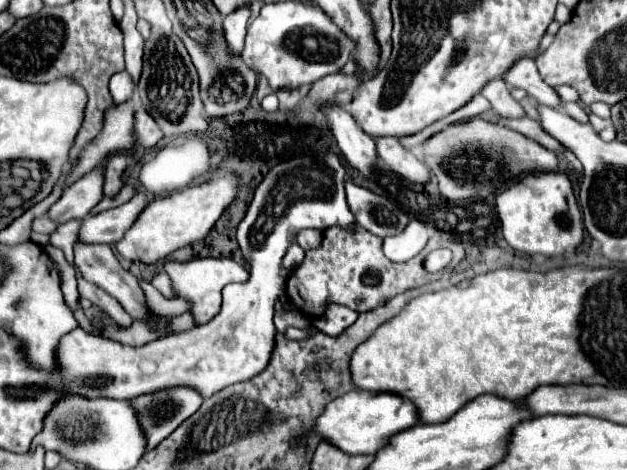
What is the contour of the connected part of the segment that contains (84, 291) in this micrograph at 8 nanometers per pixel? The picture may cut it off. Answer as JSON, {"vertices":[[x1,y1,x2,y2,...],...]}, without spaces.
{"vertices":[[80,277,78,279,78,291,80,291,80,297,86,297,92,305,96,305,104,313,108,313,114,319,114,323,118,323,122,327,128,327,128,323,132,323,132,317,124,311,124,307,112,295,108,295,106,291,102,291,100,287,88,283,88,281,84,281]]}

